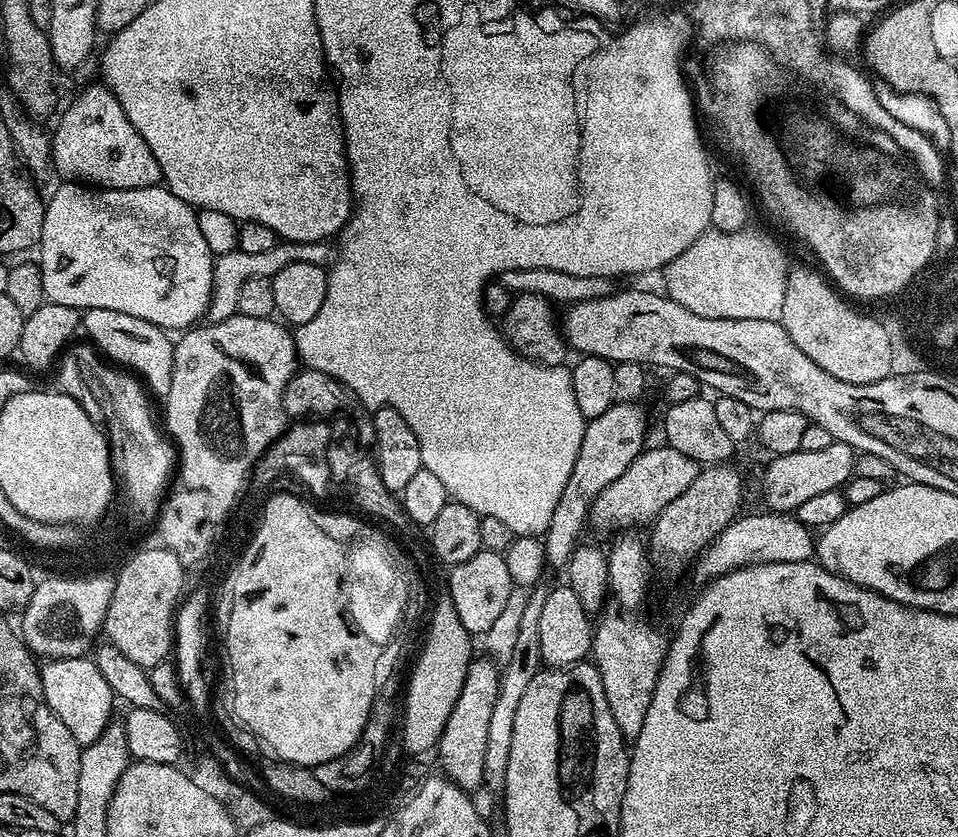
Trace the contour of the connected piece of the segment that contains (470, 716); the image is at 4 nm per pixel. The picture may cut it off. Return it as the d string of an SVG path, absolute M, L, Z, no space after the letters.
M473 659L468 668L462 694L458 694L458 702L454 702L454 710L450 710L450 718L442 730L438 745L440 764L444 767L441 768L443 775L469 794L475 793L475 788L484 784L482 758L486 758L490 714L494 710L494 702L498 702L502 679L501 669L491 659L483 659Z

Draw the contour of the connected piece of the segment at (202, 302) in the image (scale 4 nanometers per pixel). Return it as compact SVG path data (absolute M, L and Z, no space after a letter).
M64 182L60 188L50 197L47 197L44 206L44 221L42 222L42 234L38 245L38 263L42 282L44 283L44 295L53 304L70 306L77 310L101 308L102 310L118 310L118 314L130 314L134 318L142 318L154 326L165 330L180 328L187 330L197 323L207 313L208 303L212 297L212 265L214 257L210 246L206 246L206 238L202 238L202 230L198 230L197 209L188 204L182 198L172 193L167 186L154 188L101 188L99 186L85 186L80 182Z

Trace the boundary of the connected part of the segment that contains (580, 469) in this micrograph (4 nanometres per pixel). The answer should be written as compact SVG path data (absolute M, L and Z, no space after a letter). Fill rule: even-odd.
M617 402L600 414L598 418L587 421L584 425L582 446L578 450L578 462L574 462L574 470L570 470L570 479L566 481L566 490L562 490L562 498L558 498L558 506L554 506L554 518L550 518L548 531L544 533L544 558L549 565L567 565L574 554L576 545L581 543L584 524L589 523L592 514L592 503L621 476L645 451L644 435L648 432L648 416L640 409L639 403L625 404Z

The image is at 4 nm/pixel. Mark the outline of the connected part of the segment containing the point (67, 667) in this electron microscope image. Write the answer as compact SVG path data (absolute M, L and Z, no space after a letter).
M79 656L65 660L48 660L45 665L40 668L40 681L50 710L54 710L54 714L62 718L66 730L74 734L81 746L94 743L113 719L112 704L114 705L110 686L106 686L106 678L102 678L95 659Z

